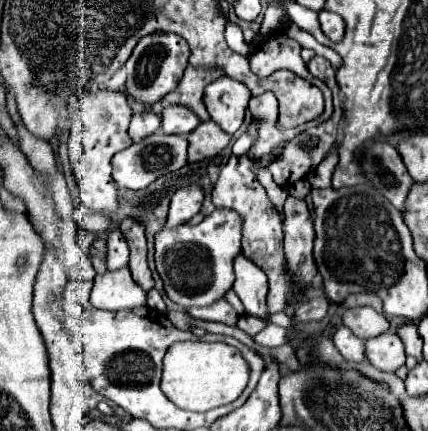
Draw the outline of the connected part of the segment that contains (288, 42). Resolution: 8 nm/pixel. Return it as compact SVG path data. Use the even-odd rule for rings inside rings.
M277 30L277 32L271 32L269 36L265 36L261 40L261 44L251 52L249 64L251 64L251 72L255 72L257 76L269 76L271 72L275 72L279 68L287 68L287 70L295 72L297 76L301 76L301 78L313 82L315 86L319 86L323 96L325 96L325 110L323 110L321 118L311 122L313 126L327 120L333 114L331 90L327 88L325 82L311 76L305 60L301 58L301 44L293 38L289 38L285 30Z

